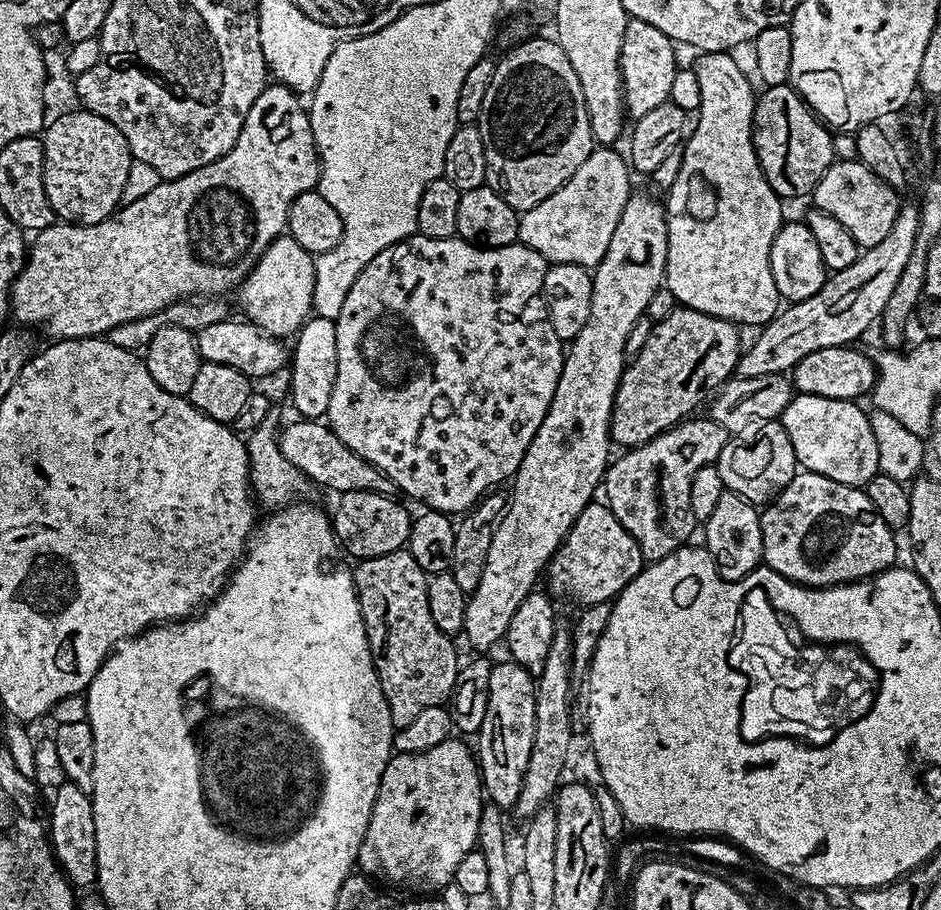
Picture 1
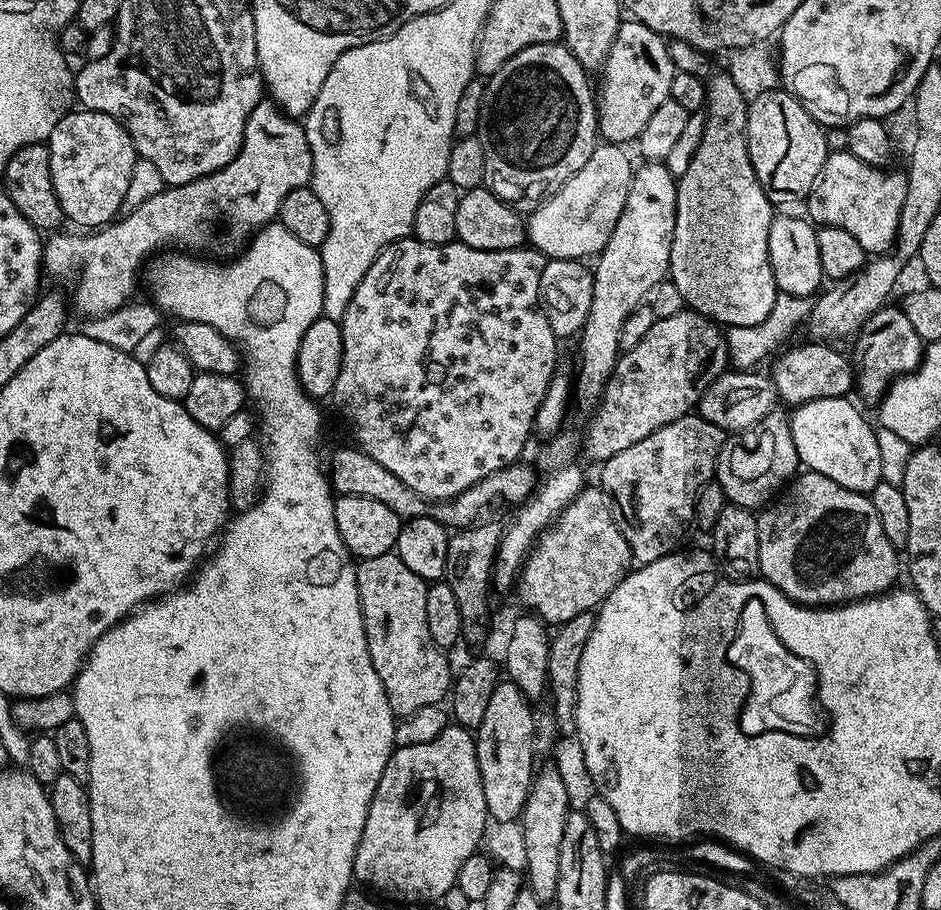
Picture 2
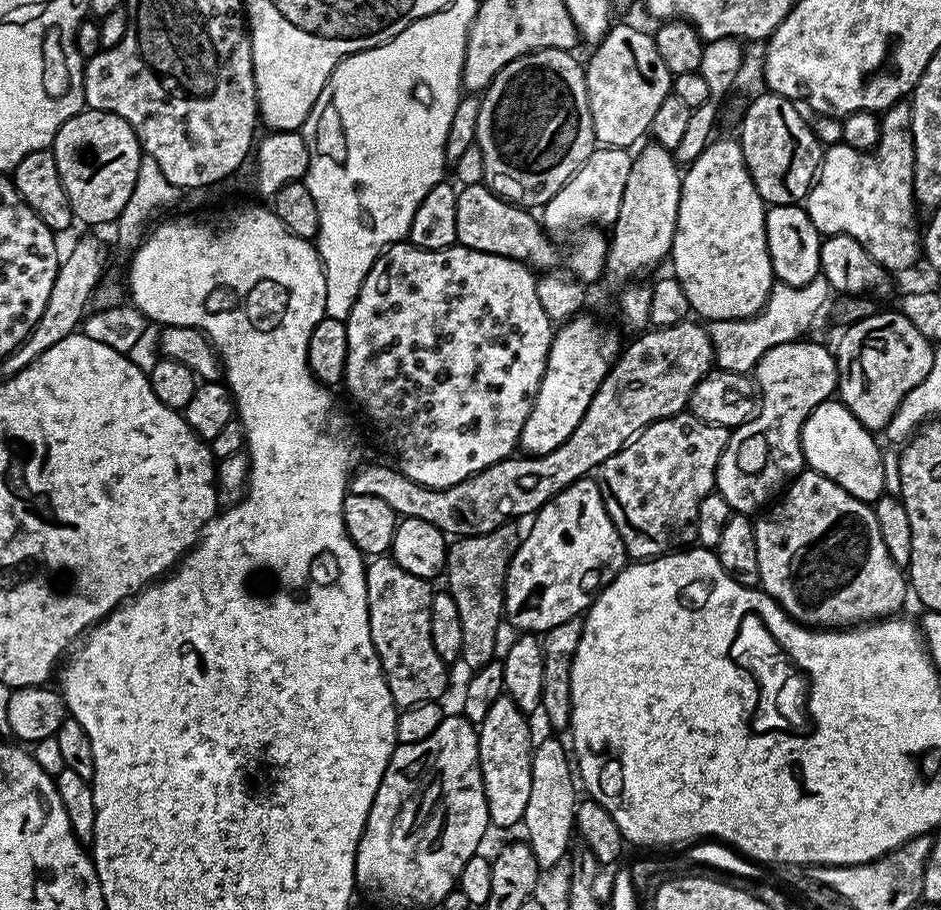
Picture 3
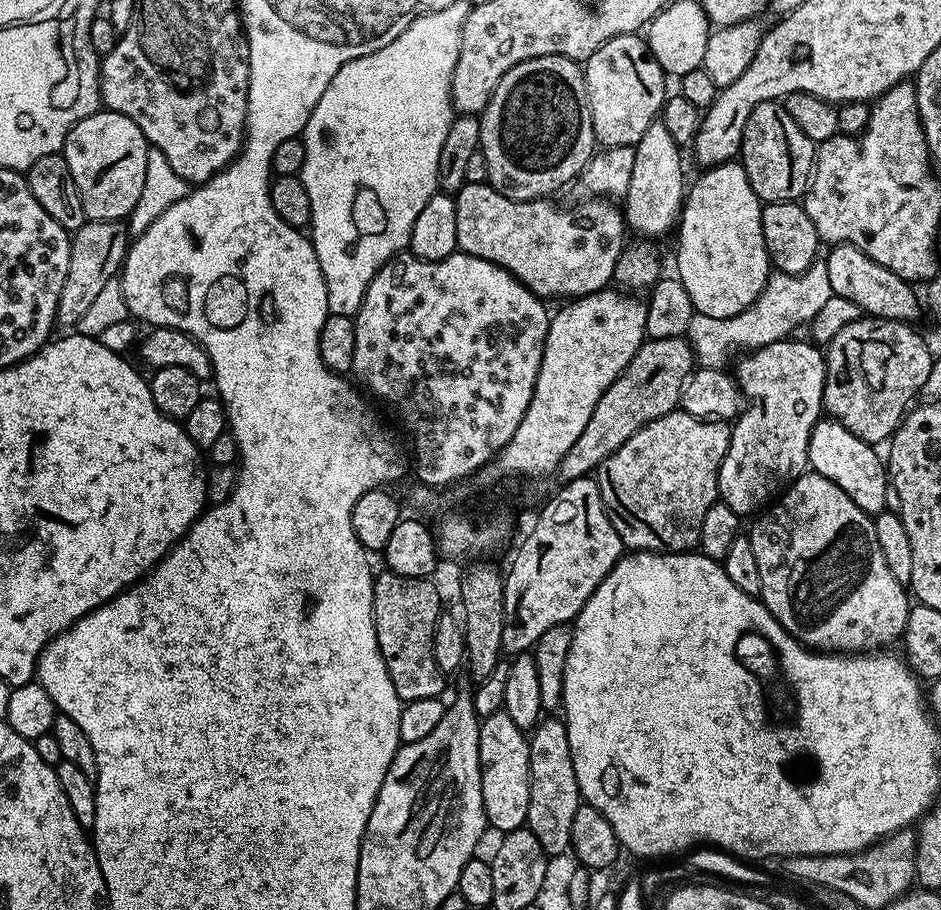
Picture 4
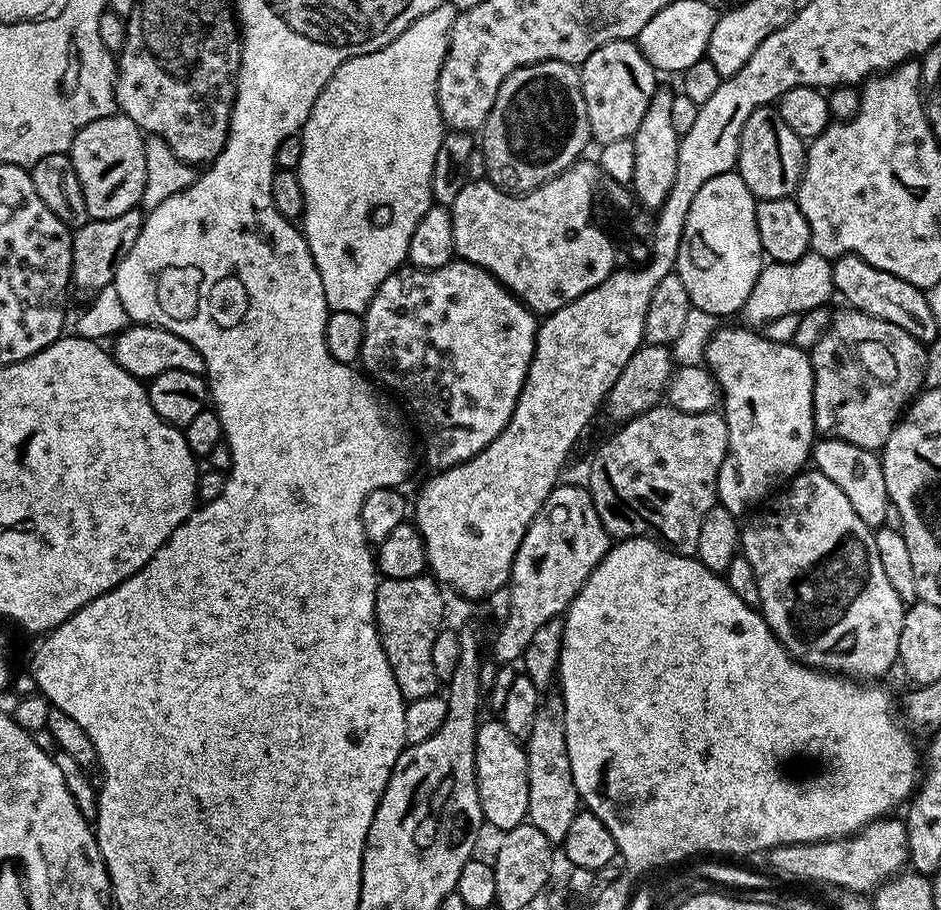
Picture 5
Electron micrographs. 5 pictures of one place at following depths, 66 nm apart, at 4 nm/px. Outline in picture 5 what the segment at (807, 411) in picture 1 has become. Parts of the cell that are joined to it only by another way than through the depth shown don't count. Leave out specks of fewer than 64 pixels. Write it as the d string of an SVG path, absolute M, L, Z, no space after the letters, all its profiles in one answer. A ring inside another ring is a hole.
M820 438L815 441L810 460L819 472L826 474L826 478L834 482L834 486L838 486L838 490L842 490L842 494L846 494L850 506L854 506L858 518L862 518L868 528L875 530L884 527L889 498L880 456L873 449L859 448L845 440Z

